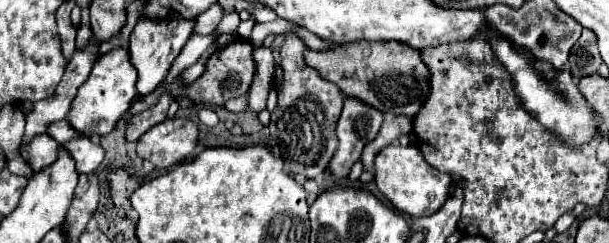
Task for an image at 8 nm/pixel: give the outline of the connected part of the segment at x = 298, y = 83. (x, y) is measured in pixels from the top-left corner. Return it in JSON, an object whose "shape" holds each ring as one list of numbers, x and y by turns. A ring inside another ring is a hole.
{"shape":[[293,33,283,35,281,49,281,67,283,67,283,85,279,91,279,101,275,111,271,113,269,131,275,139,281,159,287,163,295,163,299,167,299,175,303,179,315,179,323,173,337,151,337,135,335,123,339,119,343,107,343,95,337,85,325,81,315,69,307,67,303,61,307,45]]}

